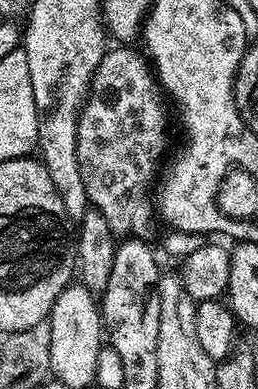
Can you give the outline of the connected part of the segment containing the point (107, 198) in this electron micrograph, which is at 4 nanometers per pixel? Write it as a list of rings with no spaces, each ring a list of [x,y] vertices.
[[[113,47],[103,55],[99,67],[89,84],[77,125],[77,153],[79,172],[86,187],[86,195],[92,208],[107,219],[107,227],[121,239],[148,238],[149,228],[155,221],[155,205],[145,192],[150,192],[151,182],[157,169],[157,156],[165,145],[165,105],[167,97],[163,92],[153,66],[133,47]]]

